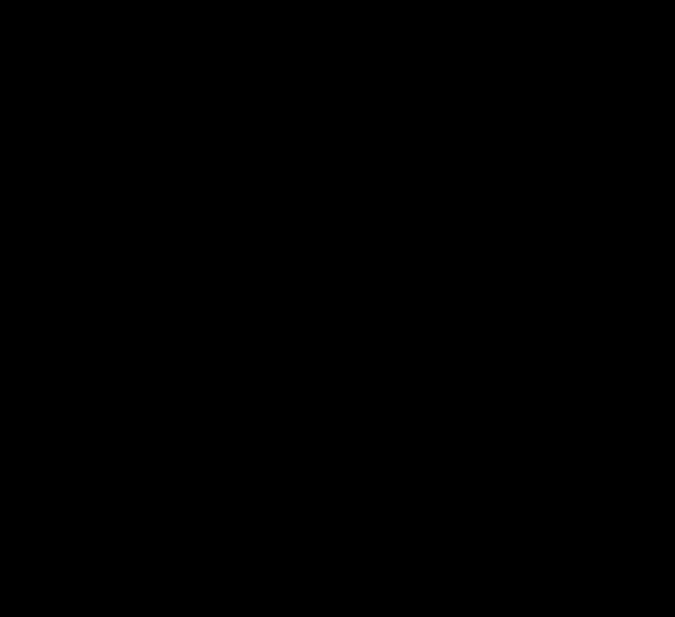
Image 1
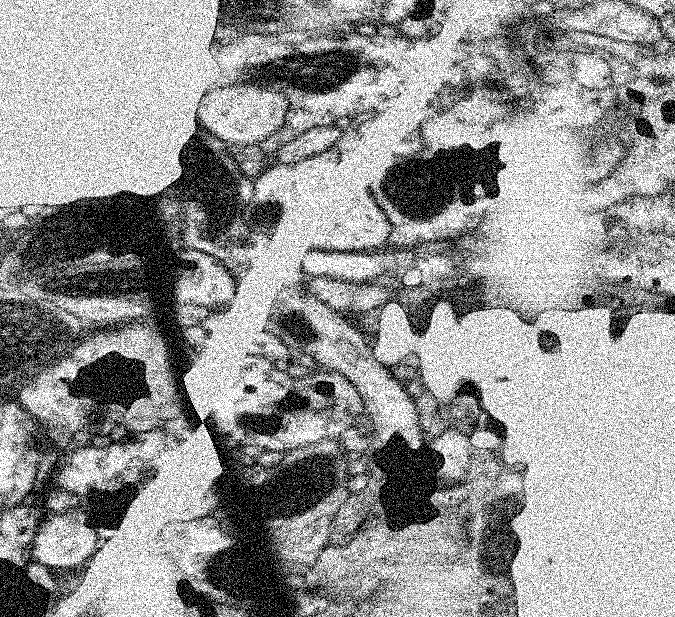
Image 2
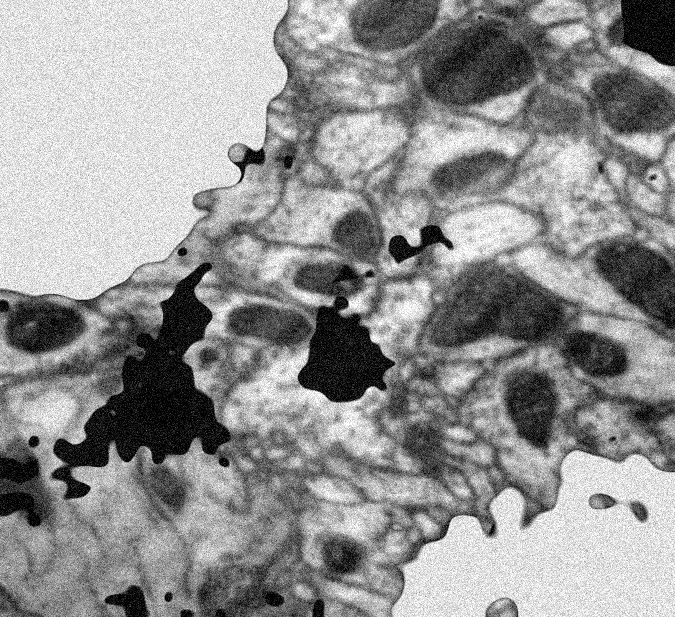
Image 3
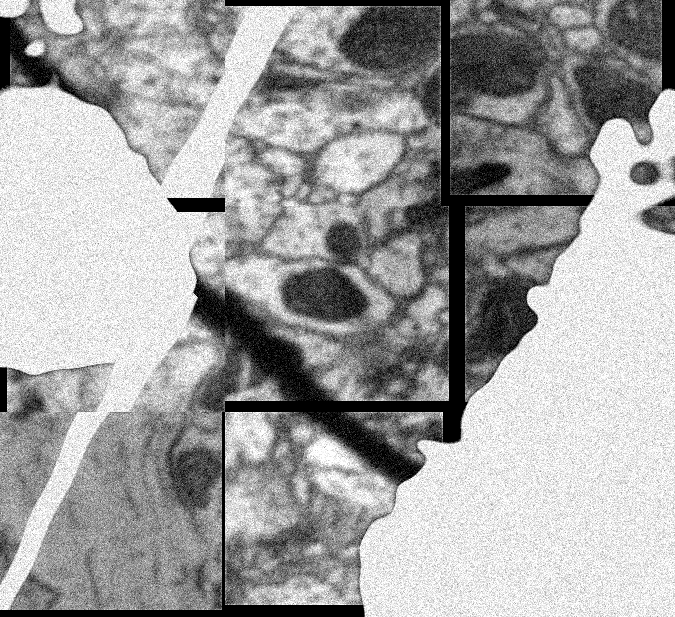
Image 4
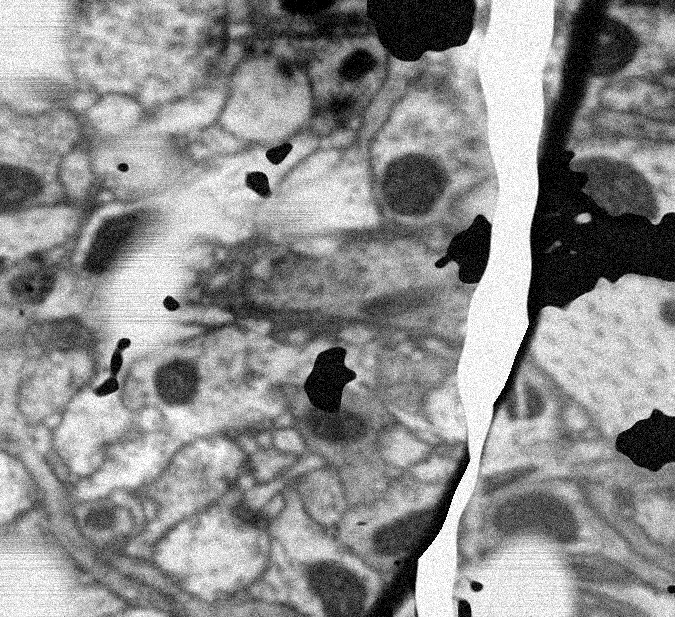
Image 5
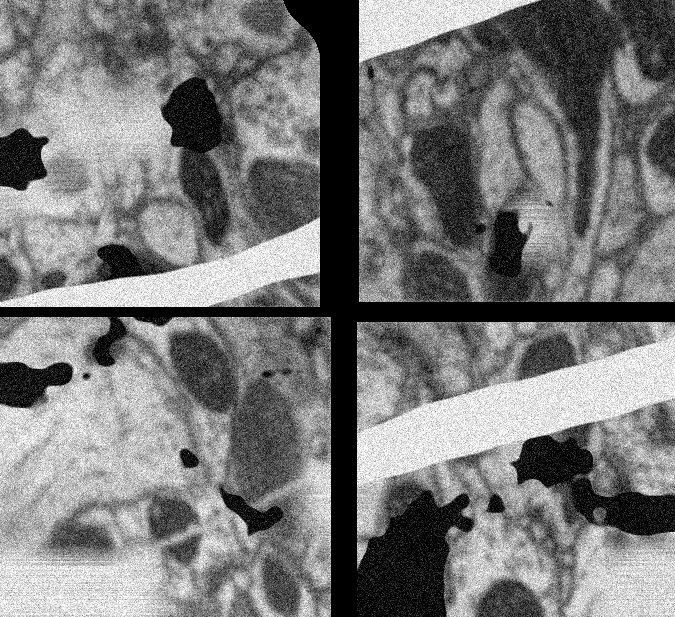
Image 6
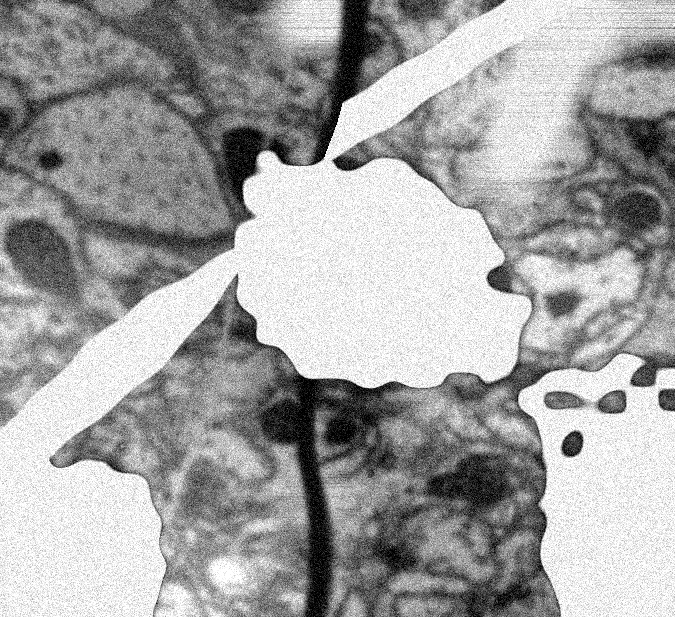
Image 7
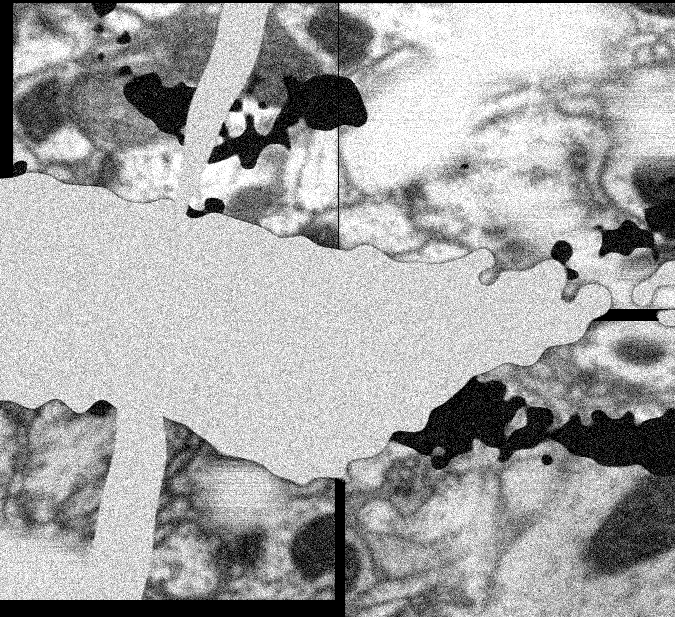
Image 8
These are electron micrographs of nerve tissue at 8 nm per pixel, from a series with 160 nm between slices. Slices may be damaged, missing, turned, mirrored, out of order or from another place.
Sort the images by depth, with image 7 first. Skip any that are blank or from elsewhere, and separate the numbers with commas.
7, 5, 2, 6, 4, 3, 8

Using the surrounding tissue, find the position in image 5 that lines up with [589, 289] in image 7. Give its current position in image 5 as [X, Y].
[88, 425]

